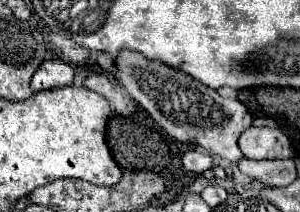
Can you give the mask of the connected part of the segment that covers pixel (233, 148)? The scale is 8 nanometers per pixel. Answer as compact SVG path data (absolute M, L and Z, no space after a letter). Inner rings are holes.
M117 51L115 69L121 87L155 119L173 139L193 143L227 161L239 161L239 135L251 127L251 115L237 99L225 99L215 89L195 81L191 75L169 67L163 61L151 61L139 51Z

